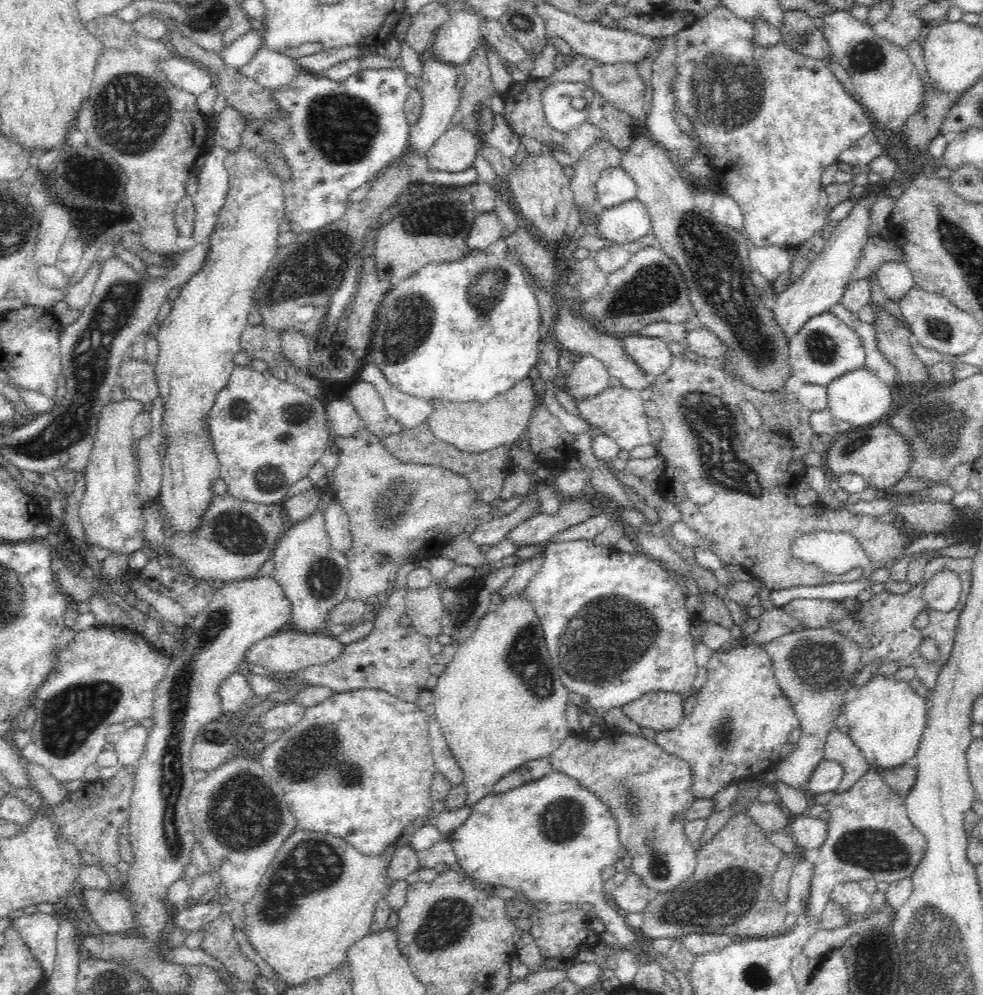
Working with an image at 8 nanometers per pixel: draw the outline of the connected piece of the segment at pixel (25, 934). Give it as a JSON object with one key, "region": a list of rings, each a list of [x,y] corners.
{"region":[[[43,912],[24,914],[12,922],[12,927],[18,930],[26,947],[40,961],[46,978],[53,973],[55,967],[59,922],[59,915]]]}

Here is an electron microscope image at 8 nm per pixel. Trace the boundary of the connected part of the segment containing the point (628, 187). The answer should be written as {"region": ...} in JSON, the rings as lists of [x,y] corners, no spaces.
{"region":[[[610,166],[599,175],[596,180],[598,208],[609,209],[637,198],[636,183],[623,168]]]}

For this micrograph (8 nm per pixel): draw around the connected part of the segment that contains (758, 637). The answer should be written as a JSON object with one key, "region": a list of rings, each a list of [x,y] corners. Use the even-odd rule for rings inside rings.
{"region":[[[776,607],[766,609],[758,620],[759,629],[754,634],[745,635],[743,643],[762,647],[762,644],[772,642],[774,638],[791,633],[793,630],[800,631],[804,629],[802,621],[792,618],[782,609]]]}

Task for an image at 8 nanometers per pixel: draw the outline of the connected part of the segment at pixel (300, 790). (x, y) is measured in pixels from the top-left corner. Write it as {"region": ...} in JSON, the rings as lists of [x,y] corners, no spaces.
{"region":[[[366,688],[366,690],[352,690],[352,692],[340,692],[340,694],[334,693],[321,703],[309,705],[304,712],[304,718],[302,718],[296,726],[284,730],[278,740],[264,747],[260,754],[259,761],[264,767],[264,770],[266,770],[284,790],[286,803],[288,803],[291,814],[294,816],[296,822],[296,829],[331,834],[343,838],[361,854],[378,856],[378,854],[382,854],[386,848],[396,846],[396,842],[400,840],[404,827],[418,818],[423,819],[423,825],[433,825],[444,835],[450,832],[453,833],[456,828],[468,820],[468,816],[470,816],[470,812],[472,812],[472,809],[466,805],[456,811],[448,811],[446,809],[440,813],[433,811],[435,801],[431,798],[429,789],[434,776],[437,774],[437,768],[430,744],[428,716],[428,713],[422,711],[416,703],[406,702],[383,690],[370,690]]]}

